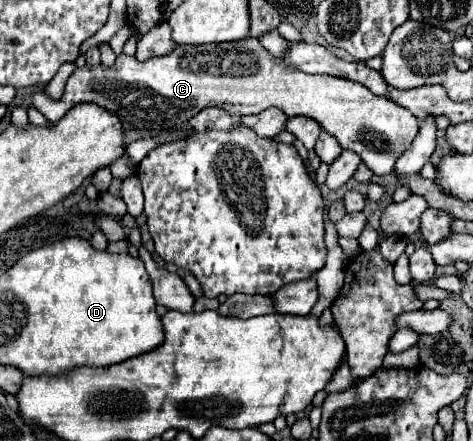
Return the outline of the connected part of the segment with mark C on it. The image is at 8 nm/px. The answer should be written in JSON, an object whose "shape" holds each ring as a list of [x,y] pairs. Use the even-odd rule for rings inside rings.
{"shape":[[[255,37],[229,43],[179,45],[173,53],[151,57],[145,63],[129,55],[119,55],[113,67],[83,65],[69,77],[61,101],[53,101],[45,93],[35,93],[33,101],[35,109],[39,109],[51,123],[59,121],[77,103],[95,101],[131,123],[135,129],[145,131],[181,129],[205,107],[227,109],[233,117],[277,107],[287,113],[287,117],[303,115],[317,121],[323,131],[337,137],[343,149],[359,153],[363,163],[375,175],[393,173],[395,161],[411,147],[419,131],[415,115],[409,109],[395,105],[389,97],[373,95],[355,81],[331,75],[307,75],[289,69],[281,59],[263,49]]]}

